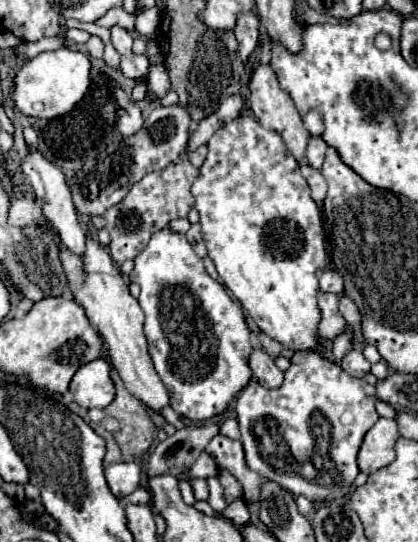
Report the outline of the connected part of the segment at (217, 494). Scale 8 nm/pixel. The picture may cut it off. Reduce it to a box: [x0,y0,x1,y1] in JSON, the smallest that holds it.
[206,476,226,512]

